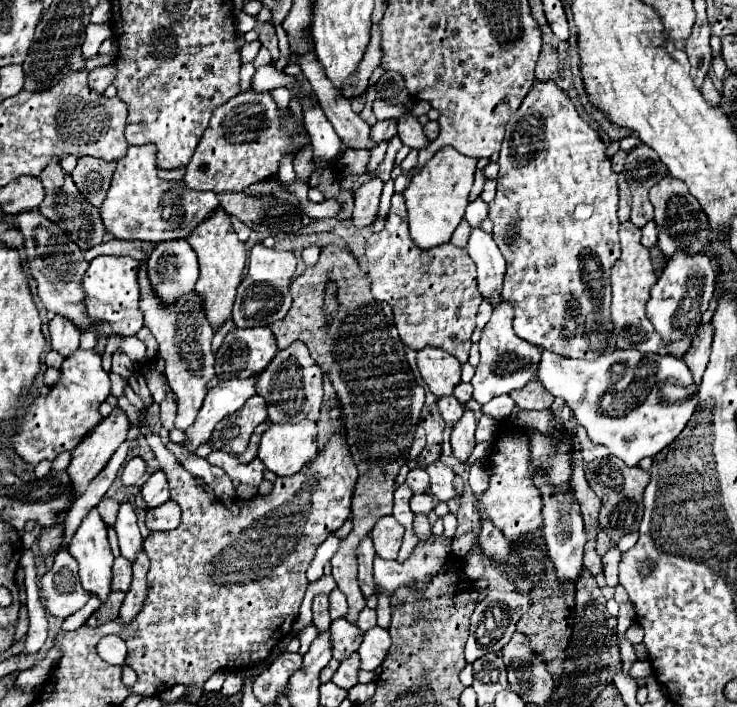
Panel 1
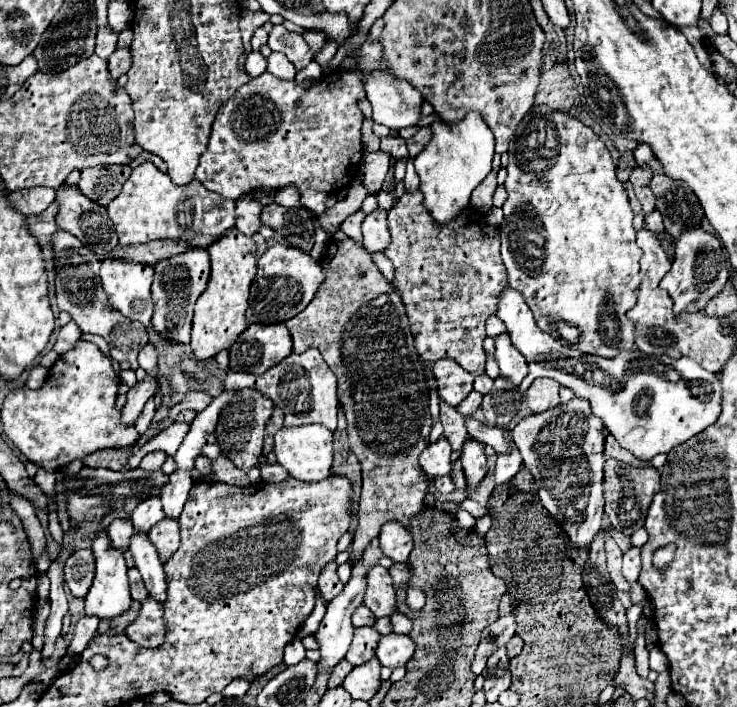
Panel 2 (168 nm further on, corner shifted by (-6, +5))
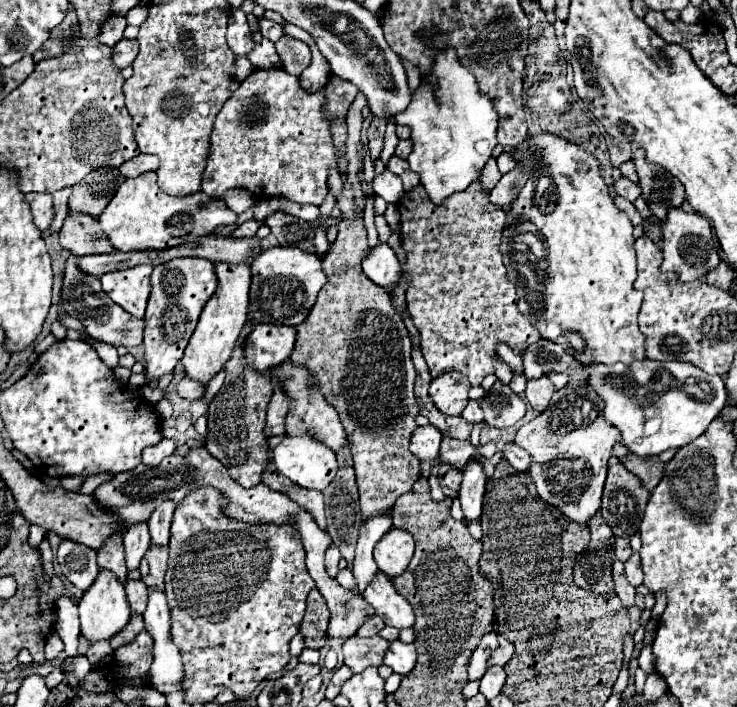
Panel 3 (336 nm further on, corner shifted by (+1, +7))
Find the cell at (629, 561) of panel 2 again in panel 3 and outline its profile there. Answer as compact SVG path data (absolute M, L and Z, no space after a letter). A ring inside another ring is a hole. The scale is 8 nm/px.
M634 551L632 557L624 563L624 567L626 567L624 571L626 571L626 579L628 579L628 583L634 585L634 587L640 585L644 575L642 575L642 565L640 565L640 555L638 555L636 551Z

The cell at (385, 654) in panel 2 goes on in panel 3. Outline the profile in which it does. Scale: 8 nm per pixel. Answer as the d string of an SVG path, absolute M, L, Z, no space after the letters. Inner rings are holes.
M392 641L386 655L384 655L384 665L392 667L400 675L406 675L416 665L414 645L412 643L402 643L402 641Z

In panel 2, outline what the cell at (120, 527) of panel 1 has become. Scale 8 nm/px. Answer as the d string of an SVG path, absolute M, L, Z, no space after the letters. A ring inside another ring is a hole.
M135 533L131 539L129 551L137 561L137 569L143 575L149 595L155 597L155 601L159 601L163 605L163 601L167 599L167 581L165 581L165 573L163 573L163 563L159 561L159 555L157 555L153 543L149 541L149 537L145 533Z

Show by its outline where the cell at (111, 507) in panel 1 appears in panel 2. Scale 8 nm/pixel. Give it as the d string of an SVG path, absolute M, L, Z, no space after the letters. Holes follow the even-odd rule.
M115 519L107 529L111 547L115 547L119 551L127 551L127 545L131 541L131 533L133 533L133 525L129 519Z

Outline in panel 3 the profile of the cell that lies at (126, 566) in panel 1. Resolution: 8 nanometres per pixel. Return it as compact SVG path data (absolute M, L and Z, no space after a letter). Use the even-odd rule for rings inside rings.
M128 579L128 581L124 583L124 587L126 587L126 595L128 595L128 603L130 603L132 613L144 613L146 599L148 599L148 597L146 597L148 587L144 585L144 581L142 581L142 579L136 579L136 581Z

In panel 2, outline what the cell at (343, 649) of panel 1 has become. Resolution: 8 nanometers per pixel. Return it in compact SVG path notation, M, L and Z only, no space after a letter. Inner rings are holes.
M373 627L355 629L355 635L353 635L353 641L351 641L351 647L349 647L345 659L355 667L367 663L371 657L375 657L375 645L379 643L379 637L381 635L375 633Z

